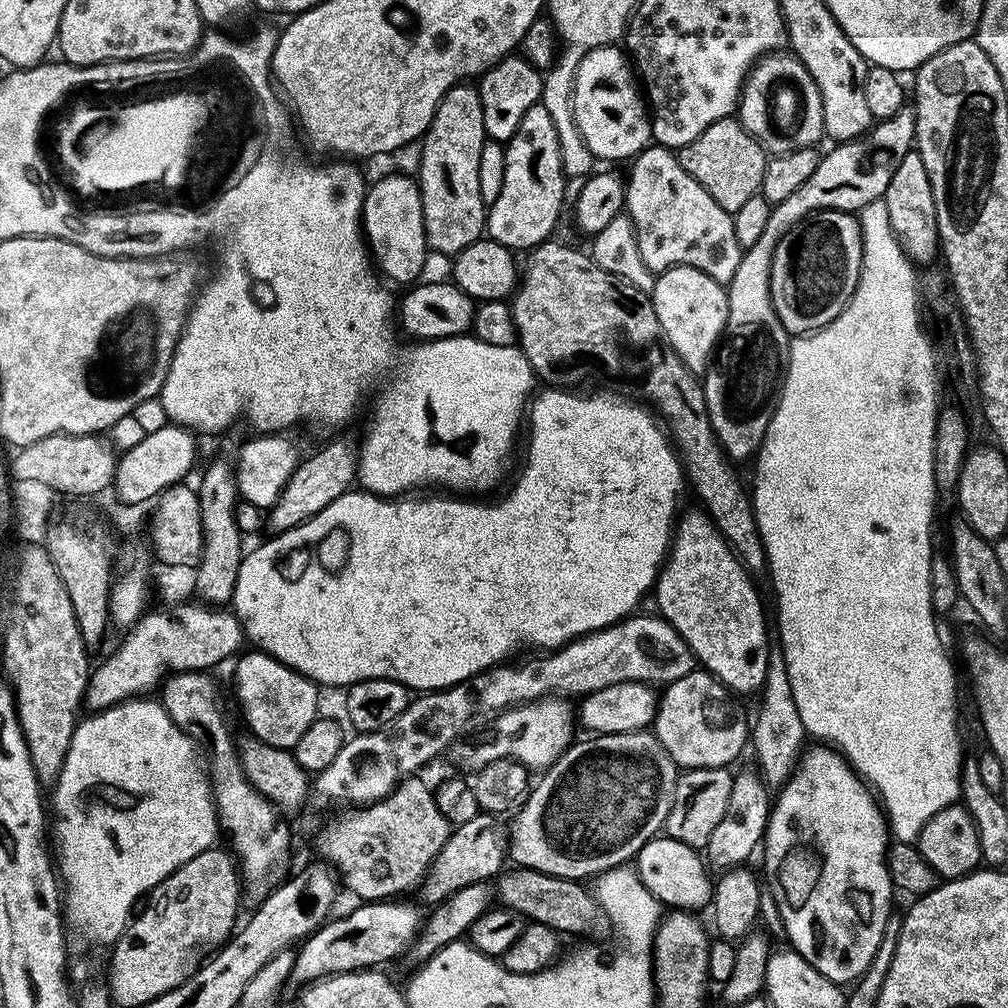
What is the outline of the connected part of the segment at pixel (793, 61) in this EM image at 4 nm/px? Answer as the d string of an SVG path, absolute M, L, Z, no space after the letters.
M794 54L761 56L740 90L738 119L748 133L773 157L803 148L816 148L824 136L822 98L814 78Z

